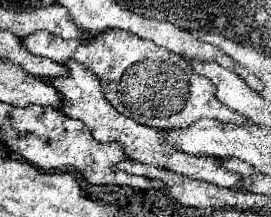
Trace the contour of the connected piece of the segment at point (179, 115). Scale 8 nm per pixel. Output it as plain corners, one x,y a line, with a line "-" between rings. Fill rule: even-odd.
48,31
32,33
32,37
20,39
30,53
48,57
56,63
64,63
74,59
86,65
102,83
102,91
106,99
114,105
116,111
134,119
136,123
144,123
158,129
172,129
172,127
188,127
198,119
218,119
226,123
252,123
248,117
228,109
222,105
214,95
214,85
206,79
196,75
186,59
180,55
154,45
152,41
140,39
128,31
102,31
92,33
92,39
62,39
50,35

